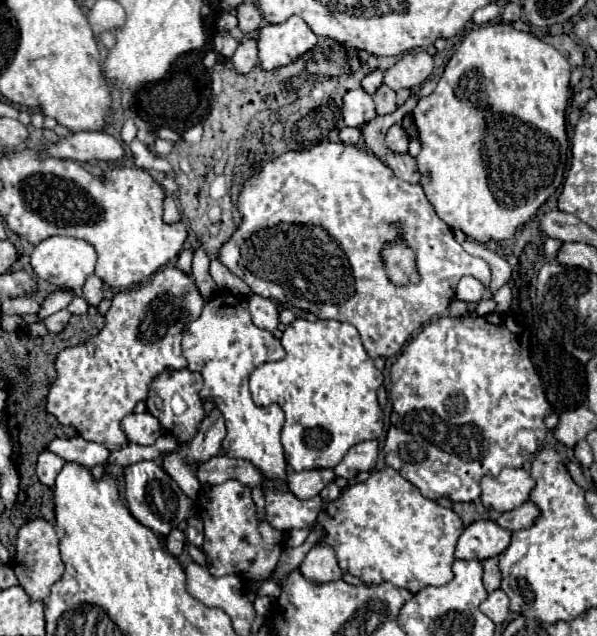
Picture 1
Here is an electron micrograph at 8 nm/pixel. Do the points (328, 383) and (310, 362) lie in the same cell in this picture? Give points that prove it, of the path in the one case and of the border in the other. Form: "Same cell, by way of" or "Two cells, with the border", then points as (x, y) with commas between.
Same cell, by way of (325, 368)

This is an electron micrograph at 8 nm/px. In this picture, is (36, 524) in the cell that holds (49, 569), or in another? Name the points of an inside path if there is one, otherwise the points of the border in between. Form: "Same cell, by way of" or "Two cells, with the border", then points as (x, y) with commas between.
Same cell, by way of (41, 544)

